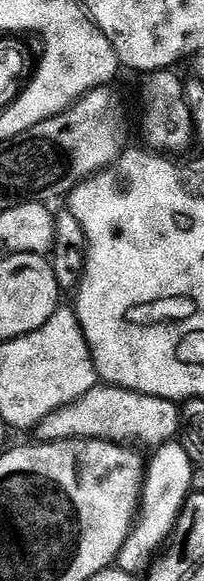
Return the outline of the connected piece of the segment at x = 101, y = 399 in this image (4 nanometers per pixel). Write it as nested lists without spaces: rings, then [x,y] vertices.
[[[98,382],[78,400],[47,414],[35,426],[36,439],[43,444],[56,440],[100,439],[150,444],[153,450],[172,441],[180,431],[181,409],[174,401],[104,382]]]

